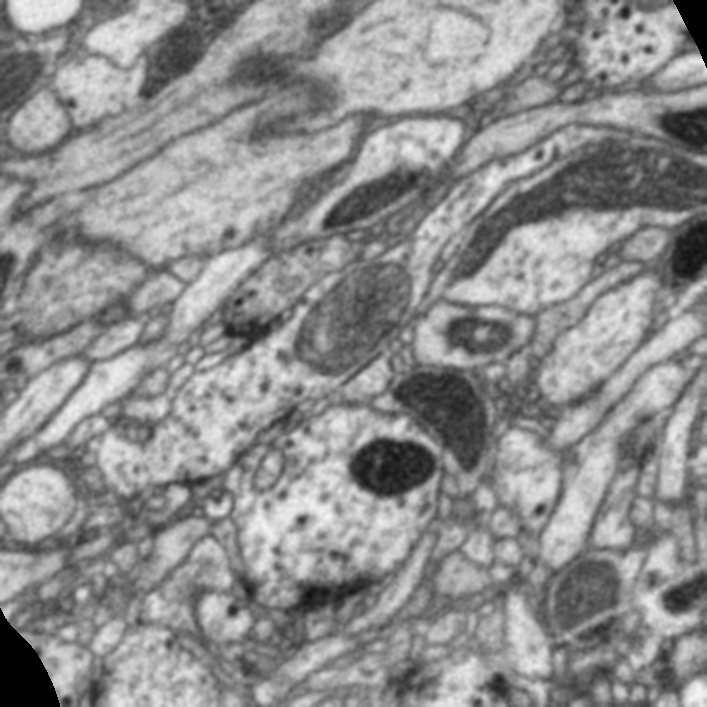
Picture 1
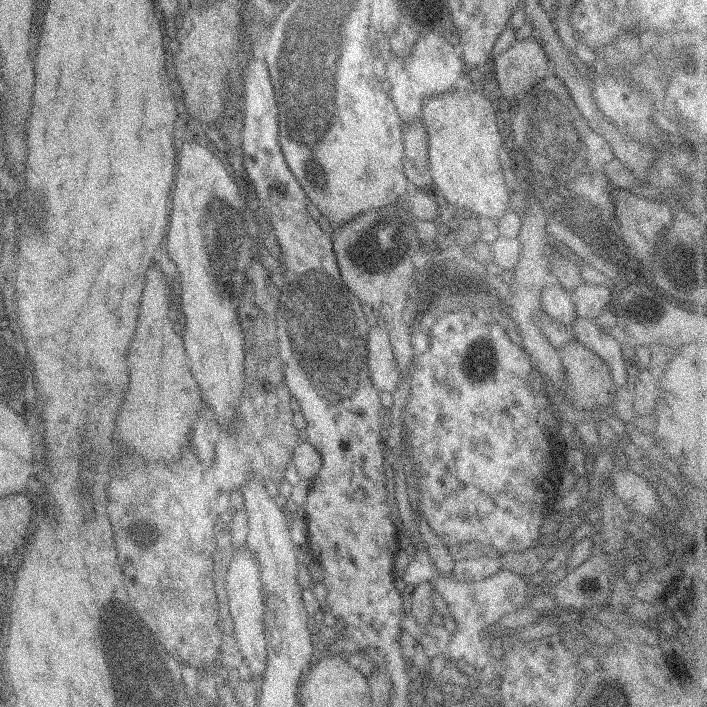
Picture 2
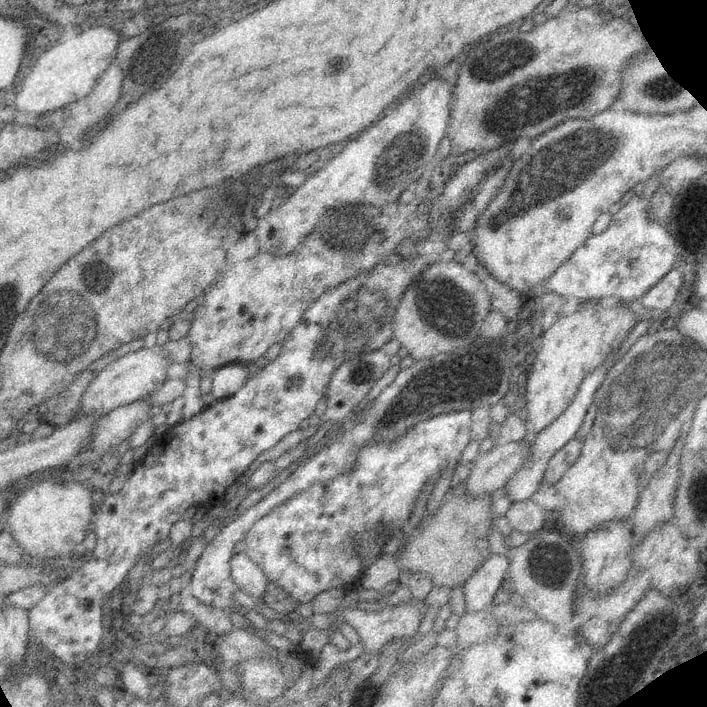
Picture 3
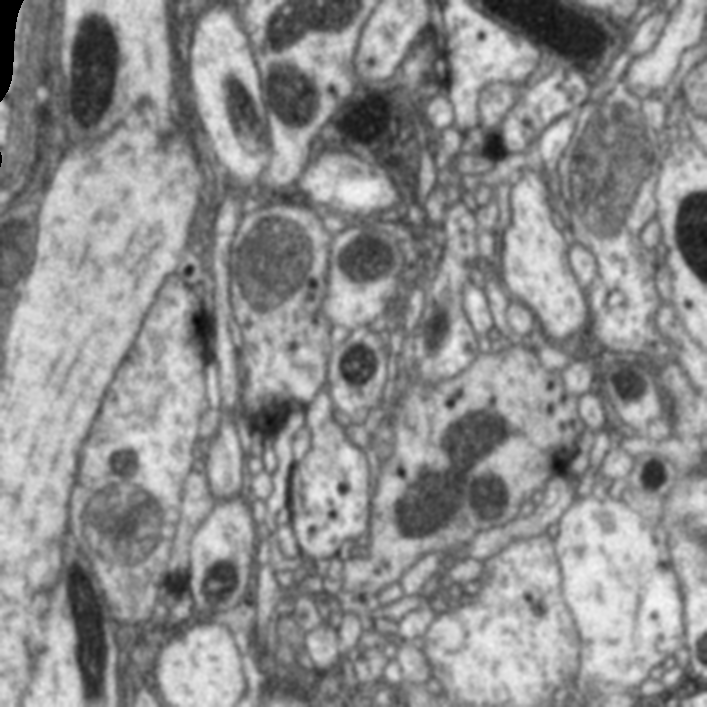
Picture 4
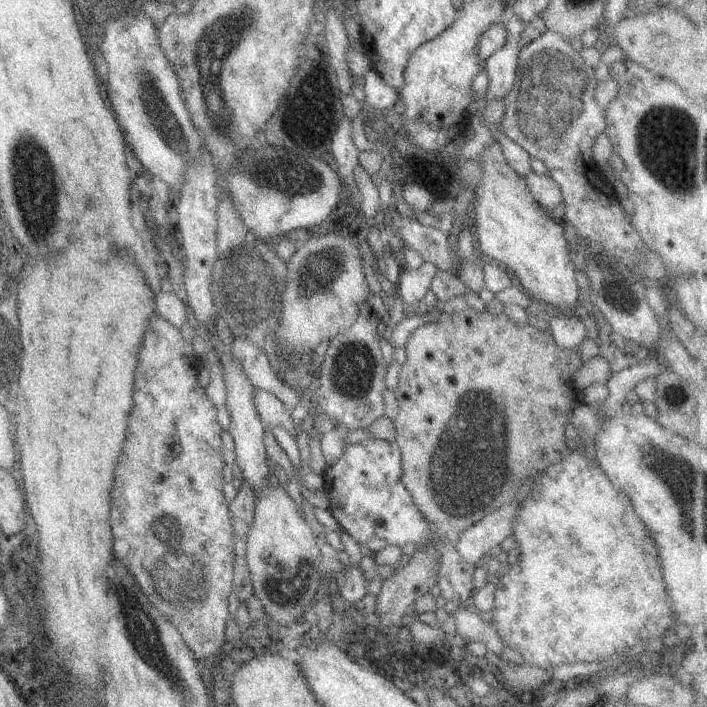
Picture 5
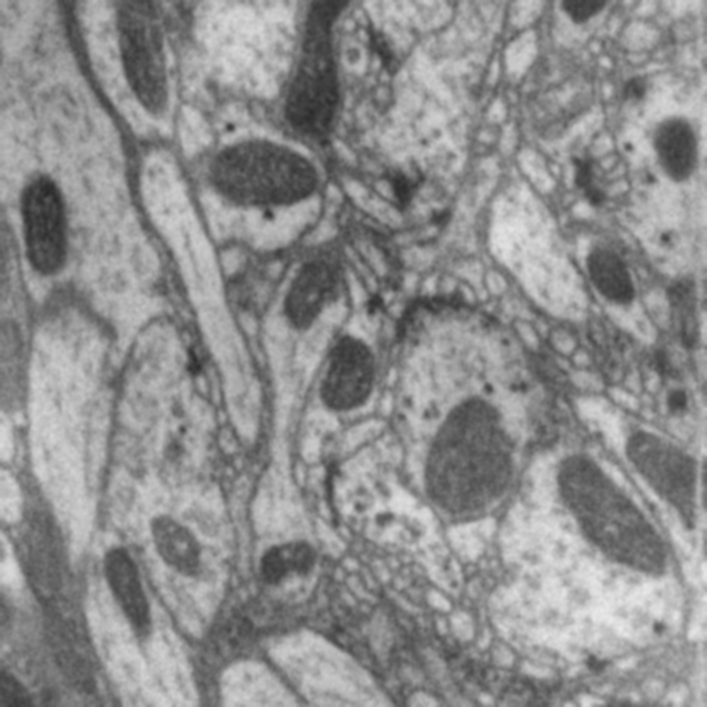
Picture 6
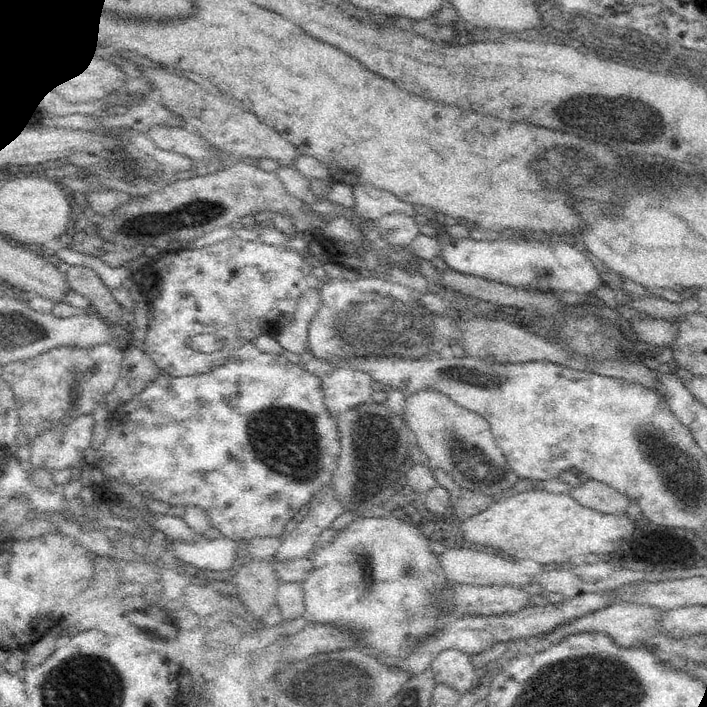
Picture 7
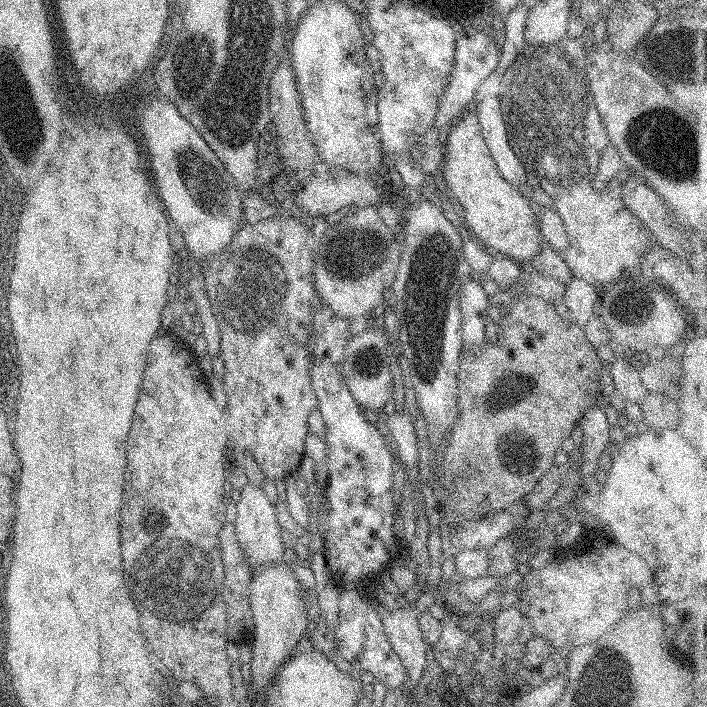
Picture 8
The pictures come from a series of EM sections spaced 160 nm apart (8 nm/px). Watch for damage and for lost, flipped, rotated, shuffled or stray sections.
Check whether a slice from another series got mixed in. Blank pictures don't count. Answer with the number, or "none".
none

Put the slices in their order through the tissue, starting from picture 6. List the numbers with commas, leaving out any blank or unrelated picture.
6, 5, 4, 8, 3, 2, 1, 7

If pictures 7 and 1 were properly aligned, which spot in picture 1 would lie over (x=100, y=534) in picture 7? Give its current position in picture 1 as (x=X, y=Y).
(x=332, y=664)

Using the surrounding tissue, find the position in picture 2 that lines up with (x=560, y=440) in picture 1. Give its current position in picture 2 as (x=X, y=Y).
(x=524, y=208)

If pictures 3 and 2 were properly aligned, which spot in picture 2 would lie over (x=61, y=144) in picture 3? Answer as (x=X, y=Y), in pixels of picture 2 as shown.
(x=18, y=483)

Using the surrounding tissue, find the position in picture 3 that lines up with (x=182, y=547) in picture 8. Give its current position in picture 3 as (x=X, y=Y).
(x=98, y=316)

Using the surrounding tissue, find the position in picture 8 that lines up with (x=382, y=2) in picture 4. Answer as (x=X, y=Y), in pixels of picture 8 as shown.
(x=286, y=7)

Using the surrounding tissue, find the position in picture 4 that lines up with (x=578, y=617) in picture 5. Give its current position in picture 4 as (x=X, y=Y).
(x=498, y=668)

